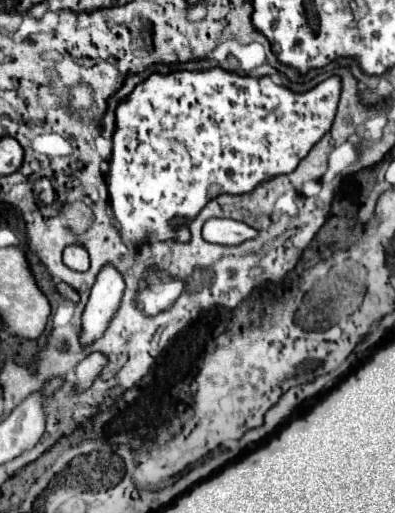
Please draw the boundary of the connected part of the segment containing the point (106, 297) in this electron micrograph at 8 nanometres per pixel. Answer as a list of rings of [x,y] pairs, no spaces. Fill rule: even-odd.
[[[105,264],[95,280],[87,308],[83,312],[83,334],[81,334],[83,344],[97,340],[105,332],[111,316],[119,308],[123,288],[125,282],[121,272],[113,264]]]

